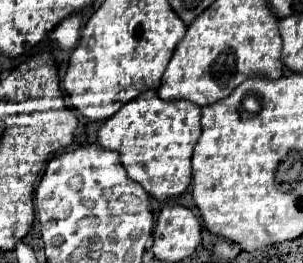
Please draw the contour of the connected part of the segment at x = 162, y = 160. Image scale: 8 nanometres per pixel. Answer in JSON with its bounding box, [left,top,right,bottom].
[99,89,201,201]

